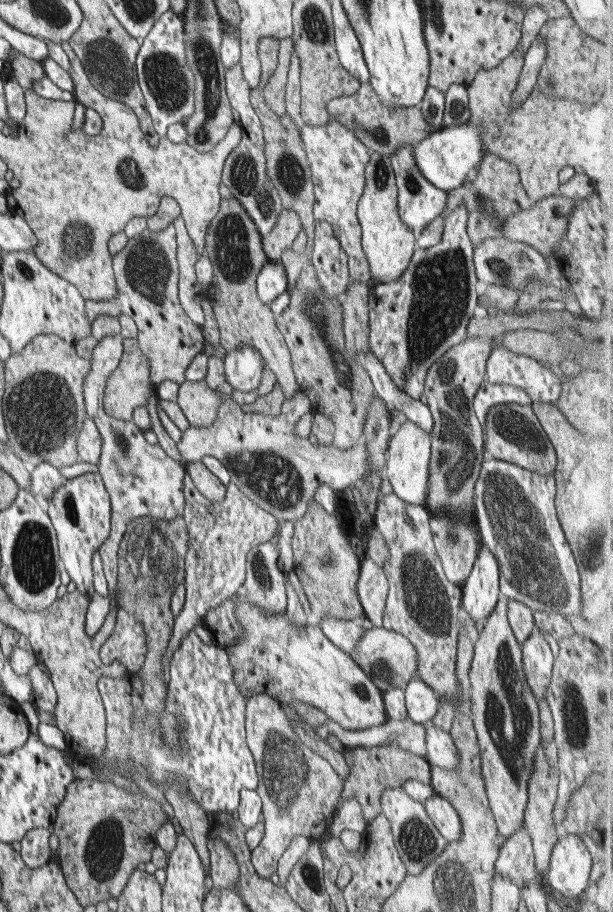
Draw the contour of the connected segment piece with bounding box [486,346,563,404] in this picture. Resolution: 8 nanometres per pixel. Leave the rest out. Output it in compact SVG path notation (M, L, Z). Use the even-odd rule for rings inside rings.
M502 346L497 350L492 350L490 359L486 362L486 379L491 384L501 387L518 388L526 392L531 402L556 403L562 395L562 381L550 368L546 368L544 364L534 358L510 352L506 346Z

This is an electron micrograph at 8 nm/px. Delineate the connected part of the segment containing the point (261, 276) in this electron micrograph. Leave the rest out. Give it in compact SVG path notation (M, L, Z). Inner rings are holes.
M268 259L257 276L259 299L270 306L287 289L287 274L284 265L280 261Z

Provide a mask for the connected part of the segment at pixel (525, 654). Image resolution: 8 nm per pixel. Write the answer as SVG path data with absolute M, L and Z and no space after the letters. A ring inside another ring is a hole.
M538 628L532 631L528 640L521 645L522 668L526 682L532 689L532 694L538 700L547 700L547 690L550 684L553 661L550 645Z

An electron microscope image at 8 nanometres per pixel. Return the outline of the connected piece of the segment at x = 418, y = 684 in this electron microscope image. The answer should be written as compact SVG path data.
M412 679L404 690L406 708L410 720L425 724L437 714L440 703L439 696L423 680Z

